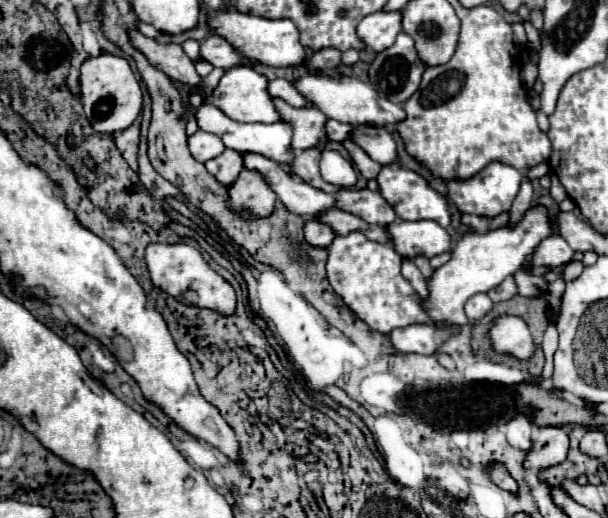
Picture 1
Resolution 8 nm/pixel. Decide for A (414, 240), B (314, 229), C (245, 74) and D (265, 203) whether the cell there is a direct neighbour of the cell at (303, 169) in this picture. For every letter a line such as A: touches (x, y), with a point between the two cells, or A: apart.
A: apart
B: apart
C: apart
D: apart

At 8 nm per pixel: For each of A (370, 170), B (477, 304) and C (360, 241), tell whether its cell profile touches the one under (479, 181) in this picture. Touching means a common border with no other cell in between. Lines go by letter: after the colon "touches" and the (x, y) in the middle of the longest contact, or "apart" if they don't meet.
A: apart
B: apart
C: apart

